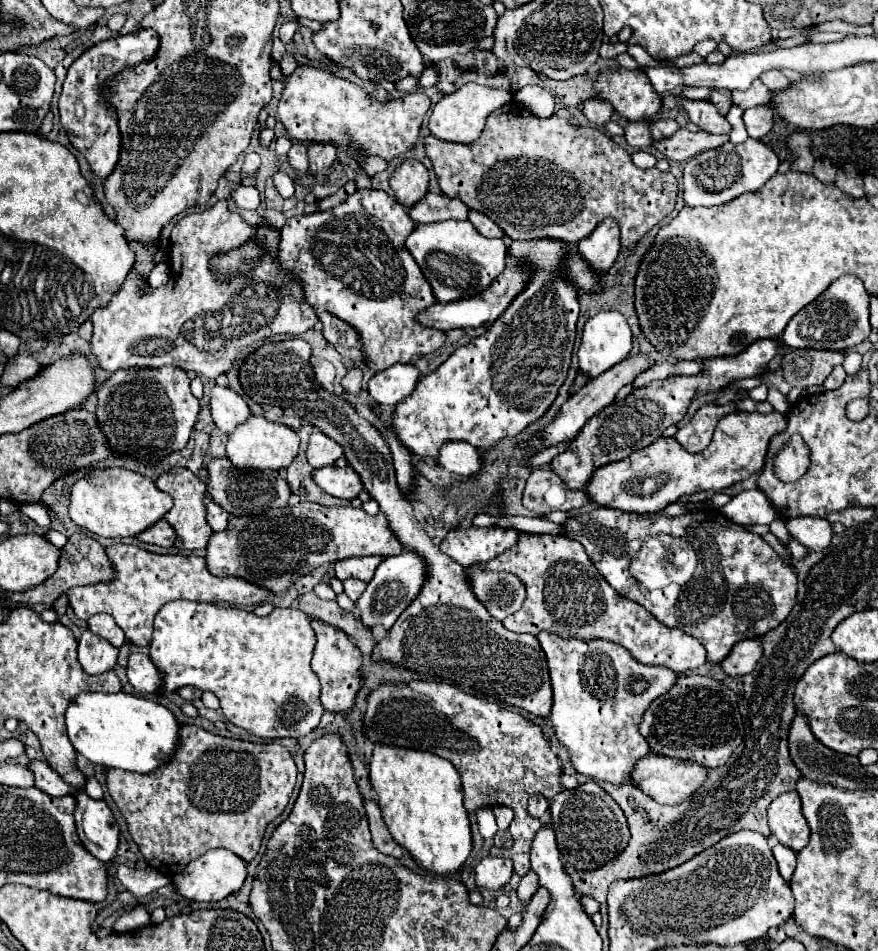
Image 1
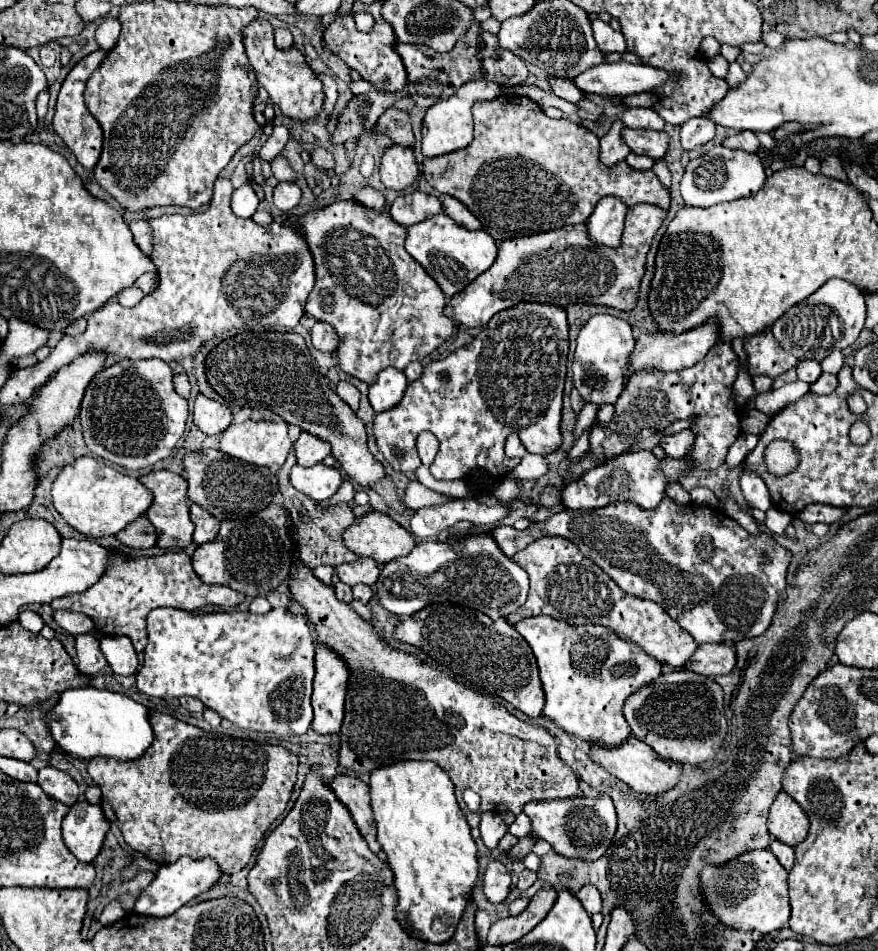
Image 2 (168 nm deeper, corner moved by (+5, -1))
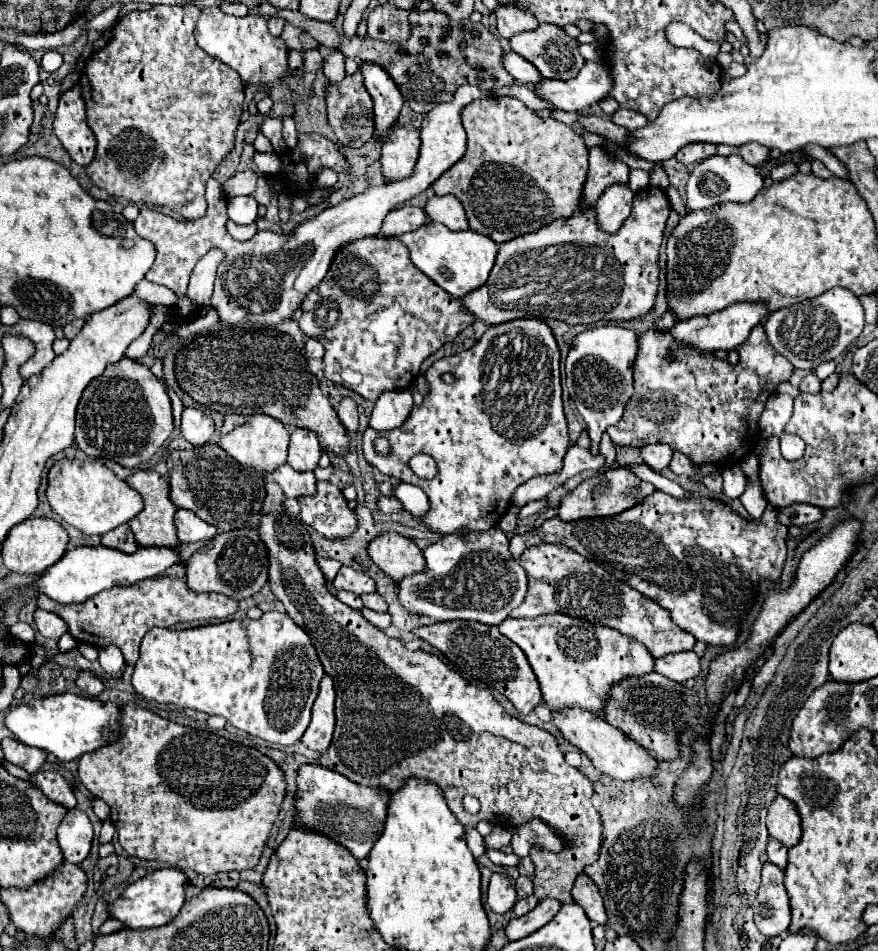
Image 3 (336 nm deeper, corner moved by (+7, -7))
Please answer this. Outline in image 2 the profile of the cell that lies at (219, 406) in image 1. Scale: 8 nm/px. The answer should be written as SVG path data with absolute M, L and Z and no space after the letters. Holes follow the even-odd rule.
M196 395L194 401L194 425L206 433L206 435L216 435L222 433L232 421L232 413L226 405L212 401L204 395Z

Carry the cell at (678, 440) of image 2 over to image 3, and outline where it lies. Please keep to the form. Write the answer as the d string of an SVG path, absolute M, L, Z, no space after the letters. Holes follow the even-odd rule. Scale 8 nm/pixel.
M660 443L644 445L640 449L640 453L642 453L644 463L654 471L666 469L670 465L670 461L672 461L672 447L668 447L668 445L660 445Z

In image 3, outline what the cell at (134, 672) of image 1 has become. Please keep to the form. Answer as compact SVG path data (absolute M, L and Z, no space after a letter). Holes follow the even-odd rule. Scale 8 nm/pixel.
M108 645L108 647L102 647L100 649L100 657L98 657L102 669L108 673L108 675L116 675L124 669L124 657L122 657L122 651L116 649L114 645Z

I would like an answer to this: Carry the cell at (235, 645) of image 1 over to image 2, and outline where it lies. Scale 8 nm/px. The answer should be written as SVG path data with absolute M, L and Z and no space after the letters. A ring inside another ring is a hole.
M154 609L148 615L148 645L144 649L144 663L136 673L138 689L150 697L196 697L200 699L208 709L214 709L222 719L228 719L230 723L252 729L252 731L266 731L274 733L278 737L294 737L304 735L310 729L312 723L312 707L310 707L310 695L312 695L312 679L314 679L314 641L310 635L308 619L302 613L292 613L288 609L270 609L264 615L254 613L190 613L190 611L178 611L178 609Z

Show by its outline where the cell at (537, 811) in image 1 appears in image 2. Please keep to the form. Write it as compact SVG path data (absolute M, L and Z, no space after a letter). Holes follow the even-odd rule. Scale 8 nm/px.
M520 813L518 817L516 817L516 821L508 827L508 833L512 833L514 837L526 837L528 833L530 833L530 821L528 821L528 817L524 815L524 813Z

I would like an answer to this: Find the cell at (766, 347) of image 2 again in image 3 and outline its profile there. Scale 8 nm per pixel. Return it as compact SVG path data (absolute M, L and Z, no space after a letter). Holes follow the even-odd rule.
M760 323L750 331L748 339L736 351L740 355L738 365L730 365L728 361L720 361L714 355L700 355L692 347L676 343L666 333L662 335L662 331L648 331L640 335L638 357L634 361L634 395L628 407L624 407L620 423L608 429L612 441L626 447L666 443L698 465L708 461L724 467L738 463L754 449L758 441L758 417L764 409L764 403L776 391L778 383L790 379L794 367L788 363L788 359L772 349Z

